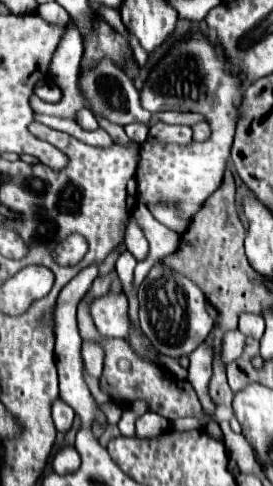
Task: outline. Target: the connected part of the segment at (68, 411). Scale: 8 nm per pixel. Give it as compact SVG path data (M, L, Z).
M57 399L57 403L53 403L51 407L51 415L53 415L53 423L57 427L57 431L69 431L71 423L73 423L73 417L75 417L75 411L63 401L63 399Z

